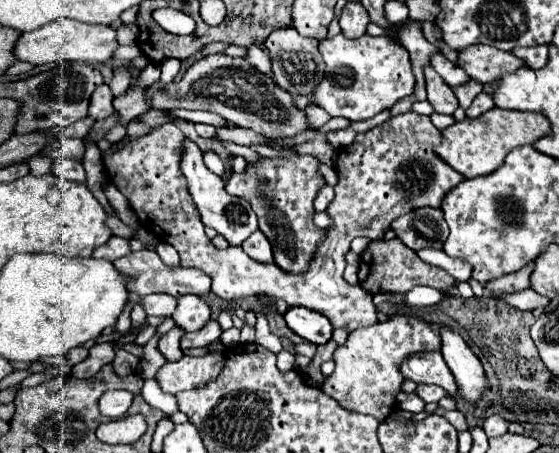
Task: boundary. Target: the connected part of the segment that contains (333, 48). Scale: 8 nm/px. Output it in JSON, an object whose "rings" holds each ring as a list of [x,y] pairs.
{"rings":[[[344,35],[330,37],[320,43],[320,53],[326,63],[326,77],[314,87],[312,103],[322,107],[330,117],[344,117],[348,121],[366,121],[386,109],[390,109],[402,97],[414,93],[414,73],[410,67],[410,55],[404,47],[396,45],[388,37],[362,35],[360,39],[346,39]]]}

